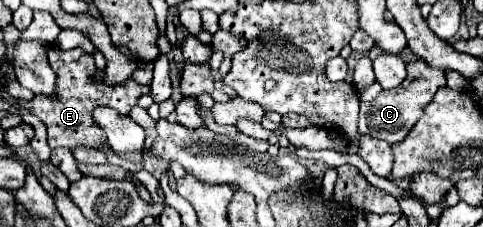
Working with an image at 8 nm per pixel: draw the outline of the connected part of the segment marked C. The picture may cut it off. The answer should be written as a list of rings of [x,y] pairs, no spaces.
[[[424,60],[408,62],[408,76],[400,88],[394,90],[382,90],[372,102],[360,102],[360,122],[358,130],[360,134],[370,134],[374,138],[386,140],[390,144],[396,144],[404,140],[404,136],[410,132],[410,128],[420,120],[424,104],[428,104],[438,88],[446,86],[444,72],[438,68],[432,68],[430,64],[424,64]]]

